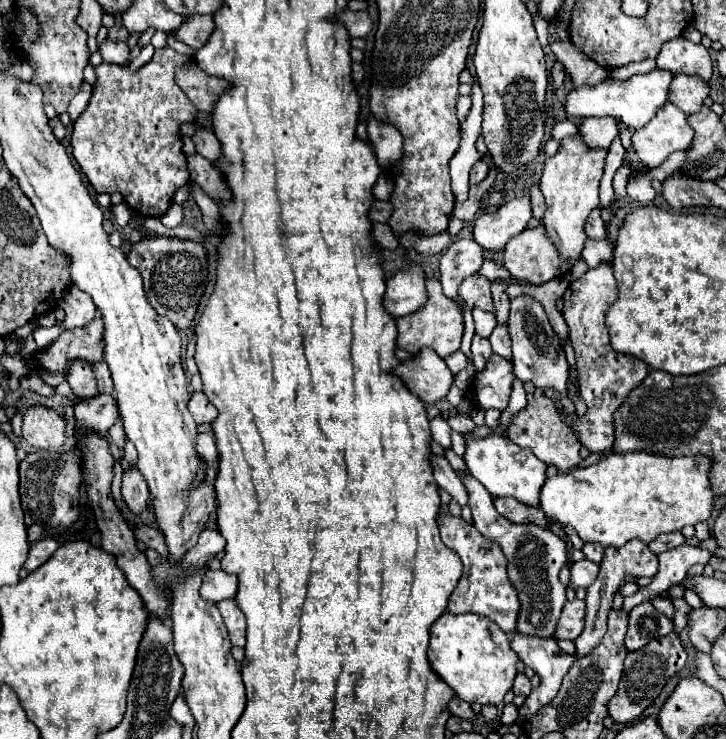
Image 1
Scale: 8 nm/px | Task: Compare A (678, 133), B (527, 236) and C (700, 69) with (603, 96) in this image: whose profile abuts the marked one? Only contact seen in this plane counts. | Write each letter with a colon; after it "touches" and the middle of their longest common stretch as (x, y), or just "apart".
A: touches (652, 117)
B: apart
C: touches (666, 69)

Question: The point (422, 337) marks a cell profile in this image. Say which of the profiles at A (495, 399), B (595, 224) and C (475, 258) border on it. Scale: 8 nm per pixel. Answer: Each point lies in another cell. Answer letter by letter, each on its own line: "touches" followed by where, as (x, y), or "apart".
A: apart
B: apart
C: touches (446, 293)

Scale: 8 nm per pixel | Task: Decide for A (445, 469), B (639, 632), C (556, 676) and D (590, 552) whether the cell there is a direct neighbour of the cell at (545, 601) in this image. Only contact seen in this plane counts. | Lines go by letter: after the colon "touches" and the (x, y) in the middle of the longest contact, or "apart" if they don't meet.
A: touches (466, 488)
B: apart
C: touches (534, 635)
D: apart

